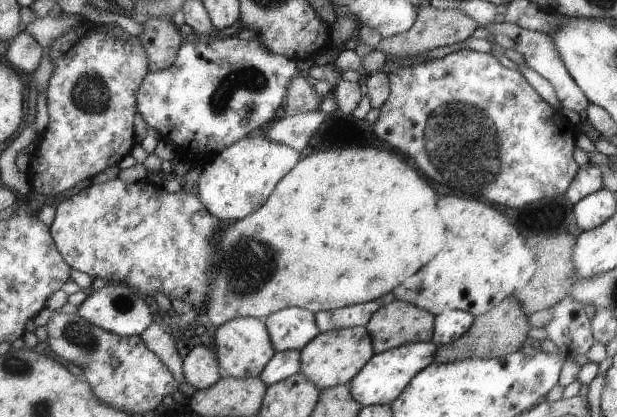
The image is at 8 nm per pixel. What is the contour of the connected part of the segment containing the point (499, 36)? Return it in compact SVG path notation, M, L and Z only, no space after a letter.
M505 20L503 23L491 23L487 28L495 36L495 42L503 49L510 48L522 54L525 62L537 73L547 79L553 86L557 99L560 102L560 109L567 111L575 116L583 110L588 100L585 98L581 89L575 84L568 70L561 60L561 53L557 50L557 45L551 33L532 31L511 21Z

